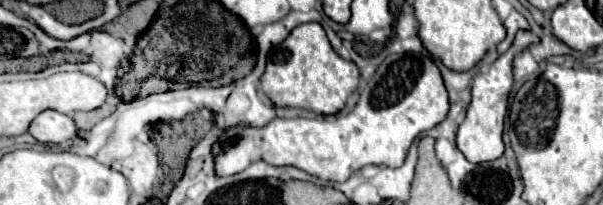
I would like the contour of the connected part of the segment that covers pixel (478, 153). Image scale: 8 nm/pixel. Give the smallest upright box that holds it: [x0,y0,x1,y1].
[455,30,537,164]

